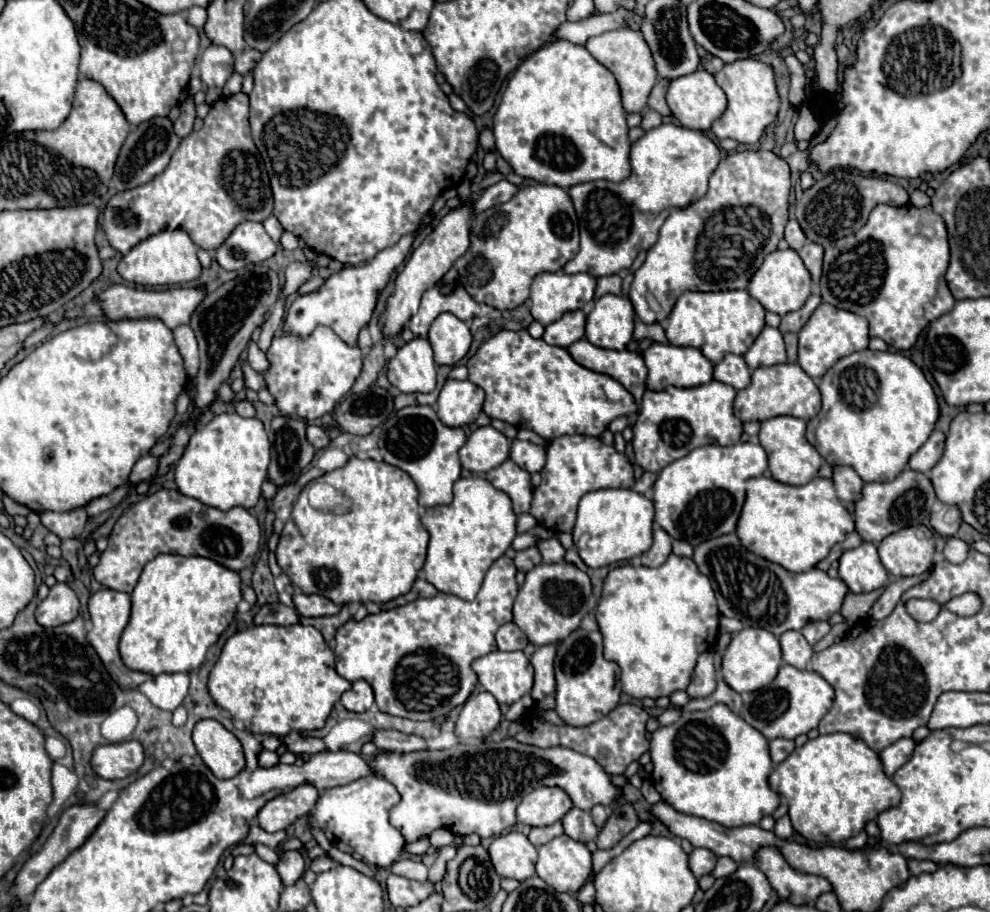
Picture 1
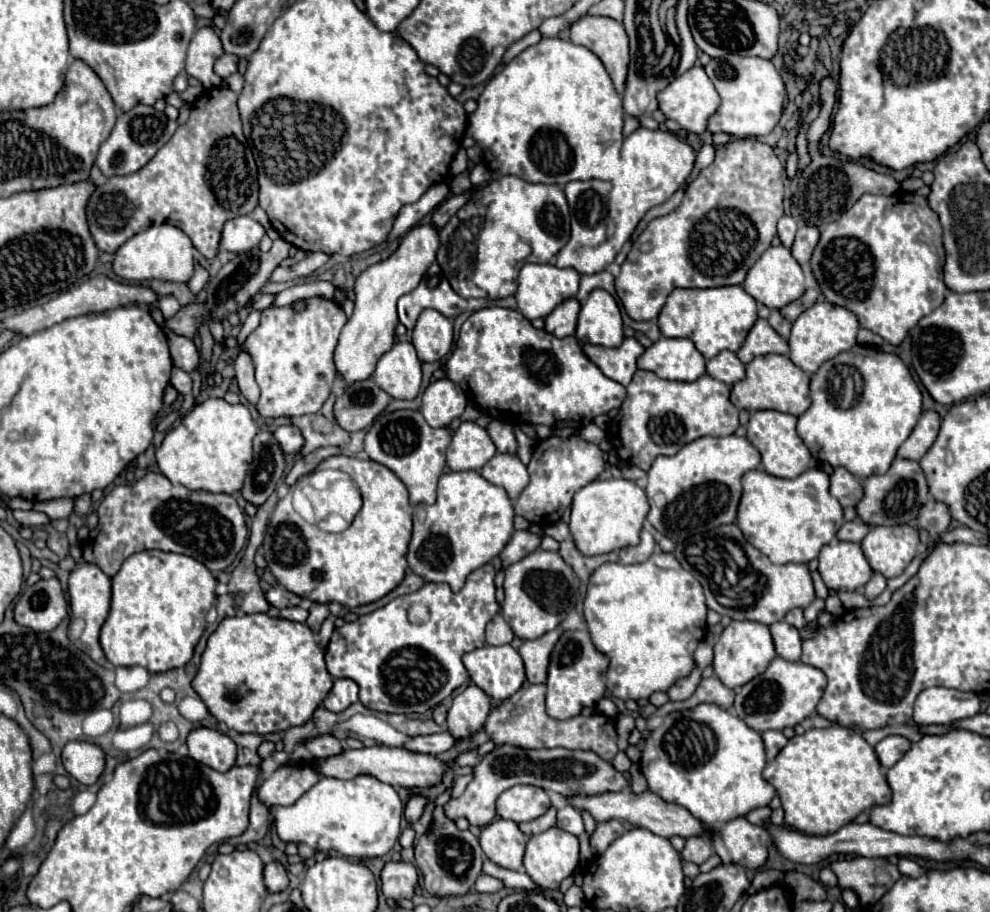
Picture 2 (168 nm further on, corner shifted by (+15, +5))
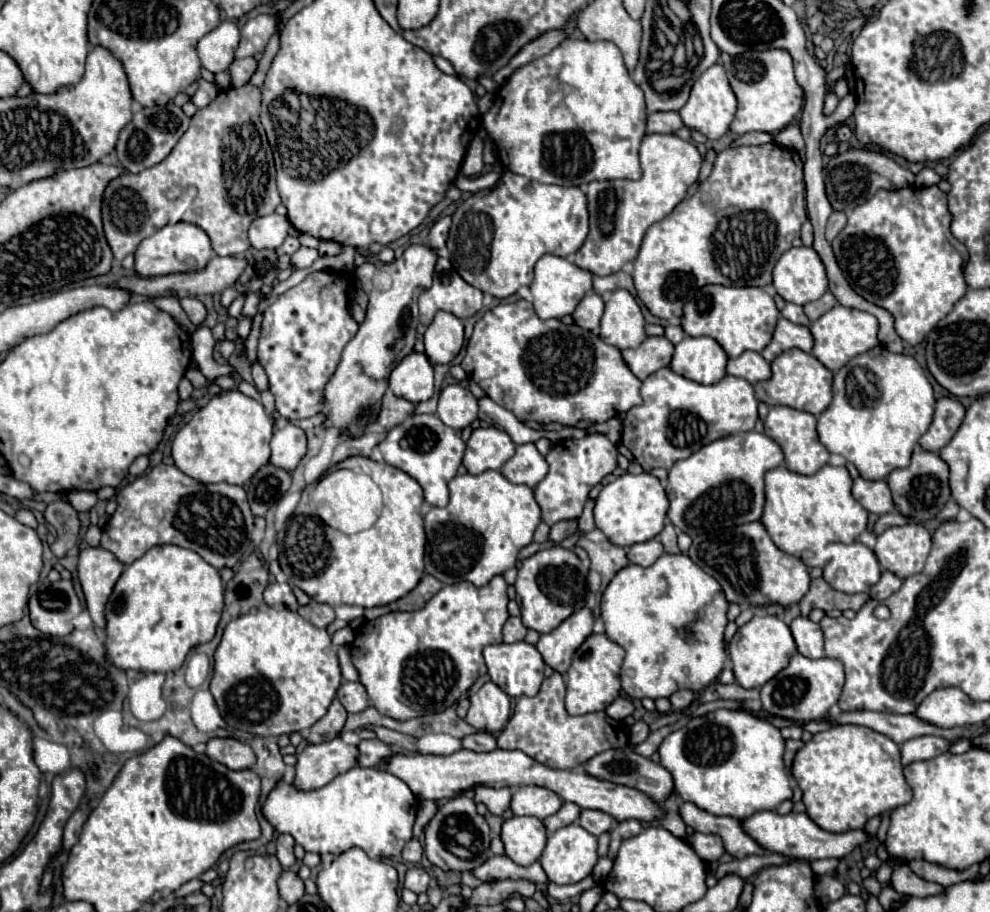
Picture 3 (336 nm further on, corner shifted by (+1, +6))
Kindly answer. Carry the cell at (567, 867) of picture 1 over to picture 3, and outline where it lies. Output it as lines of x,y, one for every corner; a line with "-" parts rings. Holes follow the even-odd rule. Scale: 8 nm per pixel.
579,825
561,827
561,829
557,829
555,833
549,835
539,863
543,865
551,883
557,883
557,885
579,883
581,879
591,875
591,871
597,863
597,839

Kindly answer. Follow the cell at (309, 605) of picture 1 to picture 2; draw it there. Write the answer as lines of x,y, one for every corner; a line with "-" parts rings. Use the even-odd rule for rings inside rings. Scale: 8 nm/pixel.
271,588
267,594
265,594
267,602
275,608
291,608
291,606
299,606
303,602
301,596
285,590
285,588

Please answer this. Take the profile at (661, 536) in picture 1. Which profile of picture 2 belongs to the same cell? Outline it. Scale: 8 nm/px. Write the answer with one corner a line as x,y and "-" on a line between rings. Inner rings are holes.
643,530
641,542
637,546
623,548
619,552
619,558
623,564
639,564
639,562
645,562
653,552
655,552
655,538
647,530

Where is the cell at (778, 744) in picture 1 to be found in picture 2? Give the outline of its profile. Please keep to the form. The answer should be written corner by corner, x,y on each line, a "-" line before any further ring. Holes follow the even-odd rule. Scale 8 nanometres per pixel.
767,730
761,734
763,738
763,744
765,744
765,752
767,752
767,762
771,762
777,752
787,744
787,738
783,736
783,732
777,732
777,730

